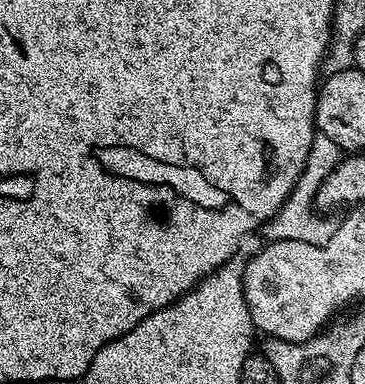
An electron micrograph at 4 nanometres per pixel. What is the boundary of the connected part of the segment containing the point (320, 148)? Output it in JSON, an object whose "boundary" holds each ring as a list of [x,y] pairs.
{"boundary":[[[316,133],[309,156],[305,160],[305,168],[297,180],[297,184],[291,189],[291,195],[285,200],[285,204],[276,212],[269,221],[261,227],[261,234],[267,242],[280,242],[281,240],[301,240],[305,244],[317,244],[325,246],[330,243],[331,238],[335,235],[336,223],[330,222],[330,217],[324,216],[317,209],[315,197],[321,188],[323,182],[339,167],[341,161],[341,151],[329,136]]]}

